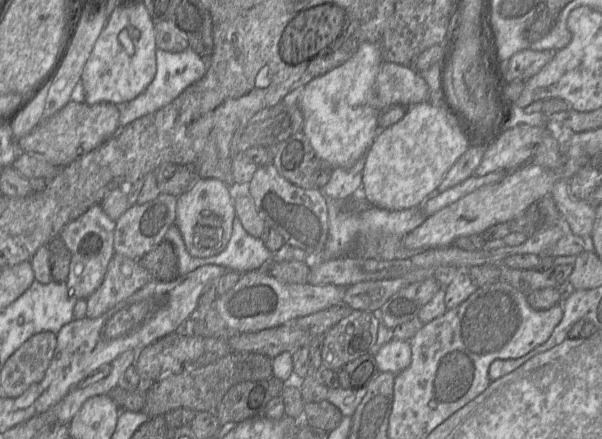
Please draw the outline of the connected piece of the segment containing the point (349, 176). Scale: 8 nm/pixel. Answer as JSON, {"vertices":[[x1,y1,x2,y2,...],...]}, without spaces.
{"vertices":[[365,155,351,167,336,167,322,188,327,200,349,200,360,192]]}

